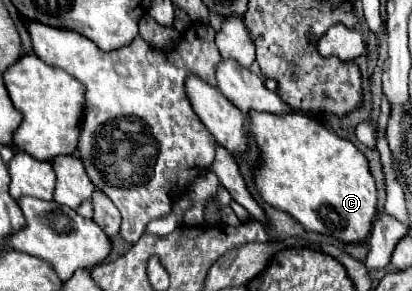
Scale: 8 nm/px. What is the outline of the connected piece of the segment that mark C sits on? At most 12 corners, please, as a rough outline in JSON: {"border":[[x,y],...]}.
{"border":[[251,112],[255,184],[305,230],[367,240],[367,158],[299,112]]}

